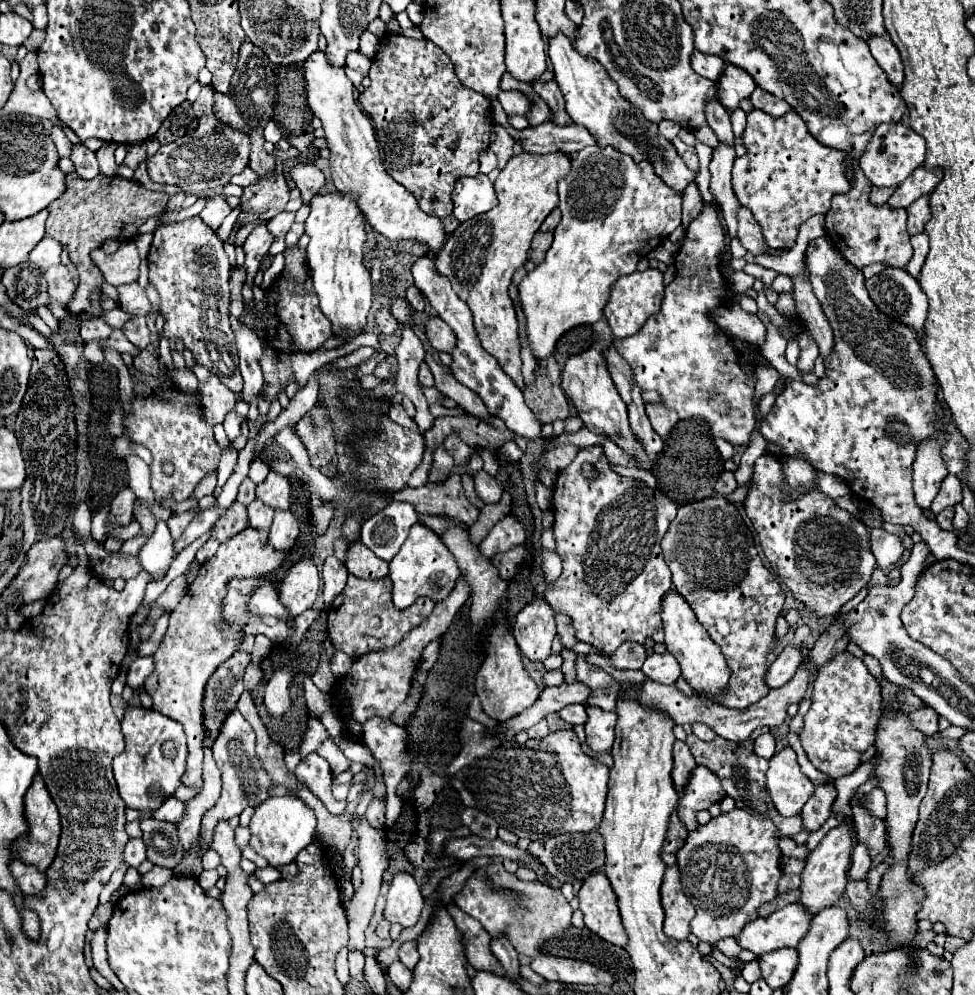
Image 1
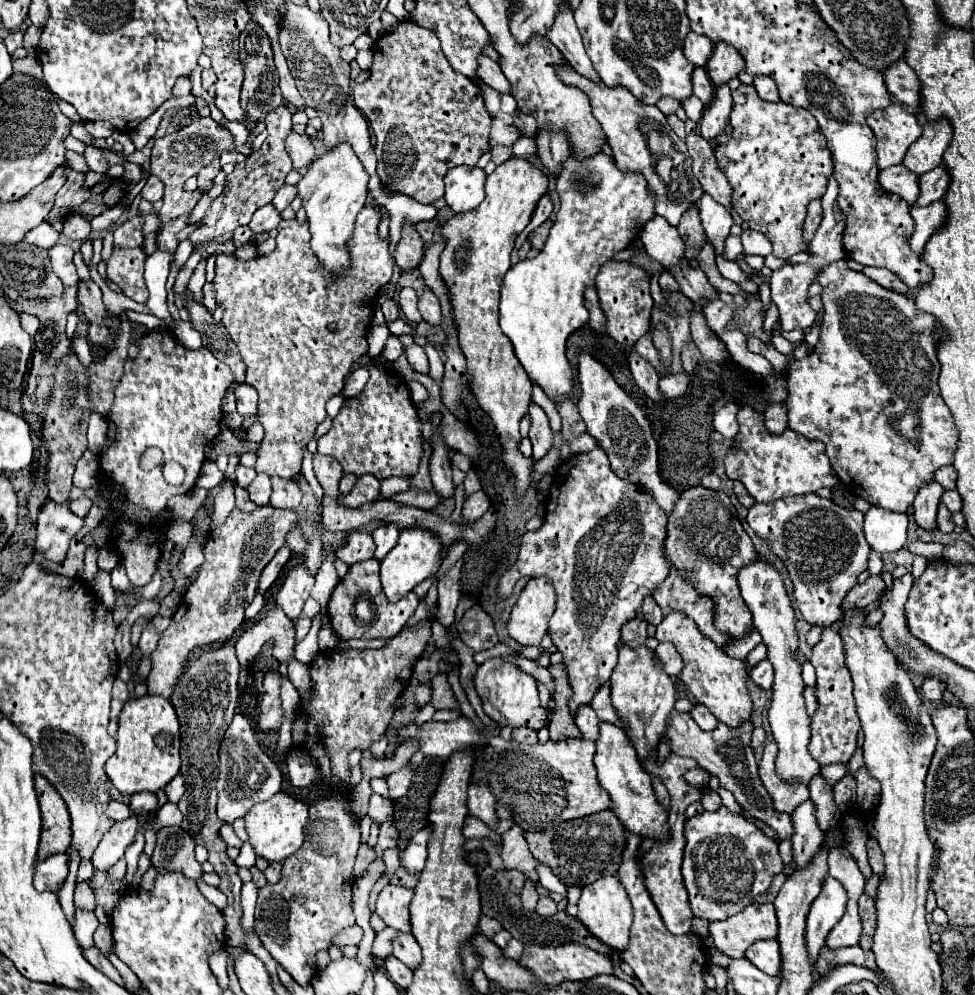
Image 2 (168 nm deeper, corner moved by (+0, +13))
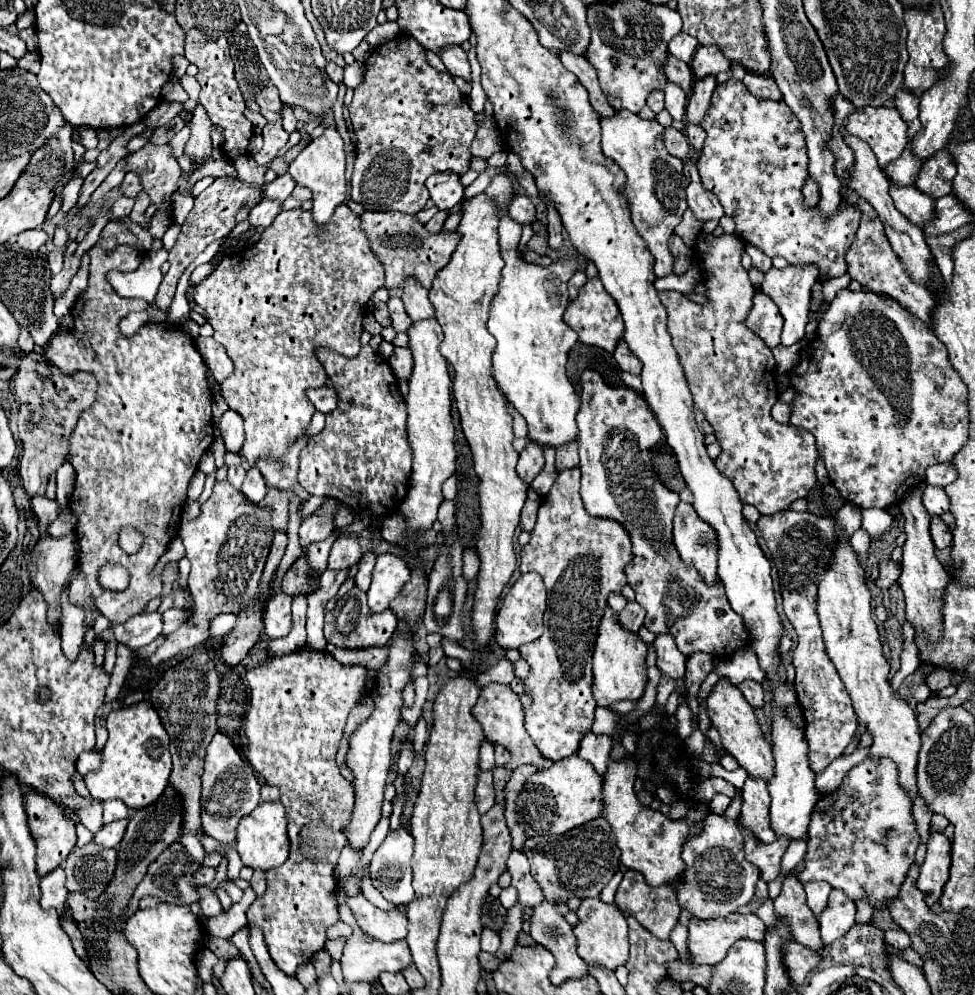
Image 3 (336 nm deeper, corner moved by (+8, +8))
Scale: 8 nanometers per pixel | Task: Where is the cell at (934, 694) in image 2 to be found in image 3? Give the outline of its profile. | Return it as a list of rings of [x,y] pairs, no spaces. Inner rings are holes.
[[[939,667],[933,673],[929,673],[929,677],[925,679],[925,685],[931,689],[931,693],[937,693],[951,683],[951,675],[953,675],[953,671],[947,671],[945,667]]]

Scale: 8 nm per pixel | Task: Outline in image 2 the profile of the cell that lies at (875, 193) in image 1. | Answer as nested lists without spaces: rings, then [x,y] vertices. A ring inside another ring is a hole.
[[[903,164],[881,170],[879,172],[879,184],[887,192],[901,196],[909,206],[913,206],[917,202],[917,198],[919,198],[917,176],[911,170],[907,170]]]

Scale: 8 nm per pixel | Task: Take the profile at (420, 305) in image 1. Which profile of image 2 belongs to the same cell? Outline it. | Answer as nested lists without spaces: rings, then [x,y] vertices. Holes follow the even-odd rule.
[[[403,288],[399,292],[399,308],[403,310],[405,318],[411,324],[419,324],[421,322],[421,314],[417,310],[417,294],[415,294],[413,288]]]

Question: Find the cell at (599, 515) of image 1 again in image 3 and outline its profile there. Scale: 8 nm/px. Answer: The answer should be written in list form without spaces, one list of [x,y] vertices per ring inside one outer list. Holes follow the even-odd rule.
[[[579,467],[561,471],[551,491],[543,497],[539,507],[535,529],[531,531],[531,541],[521,549],[521,573],[537,571],[547,587],[547,611],[545,611],[545,631],[537,641],[519,647],[521,655],[531,665],[531,673],[525,679],[527,695],[533,697],[533,705],[525,709],[525,727],[537,749],[551,761],[559,761],[573,755],[585,733],[591,731],[593,711],[597,707],[595,695],[591,691],[591,655],[595,651],[595,635],[599,635],[599,623],[603,611],[607,611],[609,595],[621,593],[627,585],[625,567],[631,563],[631,539],[627,529],[613,519],[595,519],[587,515],[579,495]]]

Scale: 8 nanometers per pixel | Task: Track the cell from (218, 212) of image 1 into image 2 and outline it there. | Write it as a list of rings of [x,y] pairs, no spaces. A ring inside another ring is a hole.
[[[217,158],[213,160],[211,166],[205,166],[203,170],[199,170],[199,174],[197,174],[197,178],[199,178],[199,192],[201,192],[205,186],[211,186],[211,180],[217,176],[219,170],[221,170],[221,164],[219,164]]]

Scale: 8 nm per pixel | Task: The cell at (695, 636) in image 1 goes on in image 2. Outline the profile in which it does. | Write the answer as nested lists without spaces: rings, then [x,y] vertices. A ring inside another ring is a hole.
[[[669,614],[663,618],[663,622],[657,626],[655,638],[659,642],[671,642],[677,652],[681,654],[685,668],[681,672],[681,680],[687,686],[687,690],[693,694],[693,698],[707,706],[709,712],[729,728],[739,728],[743,722],[751,720],[751,696],[747,690],[747,664],[743,660],[729,658],[723,648],[717,648],[713,642],[707,642],[703,634],[699,634],[697,626],[683,618],[683,614]]]

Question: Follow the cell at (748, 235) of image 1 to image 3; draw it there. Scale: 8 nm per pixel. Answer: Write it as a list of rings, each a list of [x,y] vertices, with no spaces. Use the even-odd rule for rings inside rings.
[[[673,127],[665,129],[665,147],[679,159],[687,159],[689,151],[691,151],[687,135],[677,131],[677,129],[673,129]]]

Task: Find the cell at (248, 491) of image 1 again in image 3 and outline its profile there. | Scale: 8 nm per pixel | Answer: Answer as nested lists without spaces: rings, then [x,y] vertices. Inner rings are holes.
[[[239,465],[239,467],[229,467],[227,469],[227,479],[229,479],[229,483],[235,487],[235,489],[241,489],[241,483],[243,483],[243,479],[245,479],[245,469]]]

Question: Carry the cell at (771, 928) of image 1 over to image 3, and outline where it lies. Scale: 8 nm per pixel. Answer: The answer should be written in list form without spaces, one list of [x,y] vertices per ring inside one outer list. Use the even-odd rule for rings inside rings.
[[[731,913],[727,917],[719,917],[719,919],[709,919],[709,921],[703,921],[703,919],[697,919],[693,917],[691,923],[689,923],[689,939],[687,939],[687,945],[689,945],[689,953],[691,953],[691,959],[699,965],[715,965],[715,963],[721,963],[729,951],[729,947],[739,941],[739,939],[751,939],[751,941],[763,941],[765,939],[765,925],[763,921],[757,917],[757,915],[741,915],[741,913]]]

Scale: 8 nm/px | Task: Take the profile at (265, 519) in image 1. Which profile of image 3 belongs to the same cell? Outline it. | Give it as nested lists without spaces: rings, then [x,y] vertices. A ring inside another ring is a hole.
[[[251,467],[251,469],[247,471],[247,477],[245,477],[245,481],[243,481],[241,491],[243,491],[243,495],[245,495],[247,499],[251,499],[251,501],[255,501],[255,503],[263,501],[263,497],[267,495],[265,479],[263,479],[263,475],[259,473],[257,467]]]

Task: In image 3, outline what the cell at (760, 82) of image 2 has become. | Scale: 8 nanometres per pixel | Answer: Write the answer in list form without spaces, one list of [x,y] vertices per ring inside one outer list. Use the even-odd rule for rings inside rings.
[[[747,75],[743,79],[743,83],[751,91],[751,95],[755,95],[757,99],[773,99],[773,101],[781,99],[781,91],[779,91],[779,87],[775,85],[773,79],[763,79],[763,77],[757,77],[757,75]]]

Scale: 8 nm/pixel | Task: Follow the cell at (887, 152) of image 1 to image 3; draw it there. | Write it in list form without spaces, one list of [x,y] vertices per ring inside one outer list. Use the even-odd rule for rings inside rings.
[[[863,107],[851,115],[845,131],[871,147],[881,169],[907,147],[907,123],[893,107]]]

